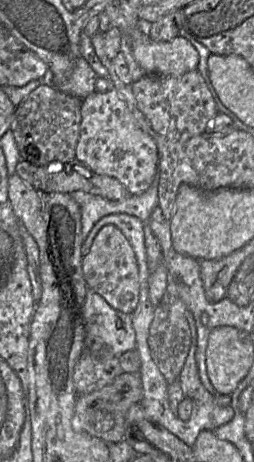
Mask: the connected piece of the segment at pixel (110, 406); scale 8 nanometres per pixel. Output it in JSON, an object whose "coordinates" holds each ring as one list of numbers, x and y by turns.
{"coordinates":[[123,372,111,384,77,397,72,427,76,432,85,432,107,444,121,442,124,440,127,411,142,399,143,386,140,372]]}

